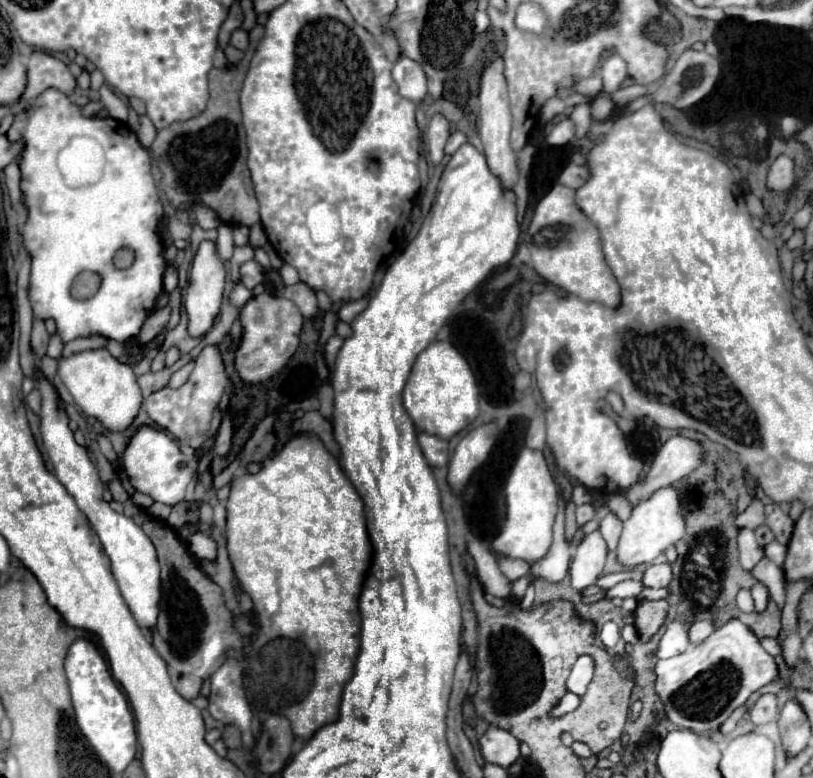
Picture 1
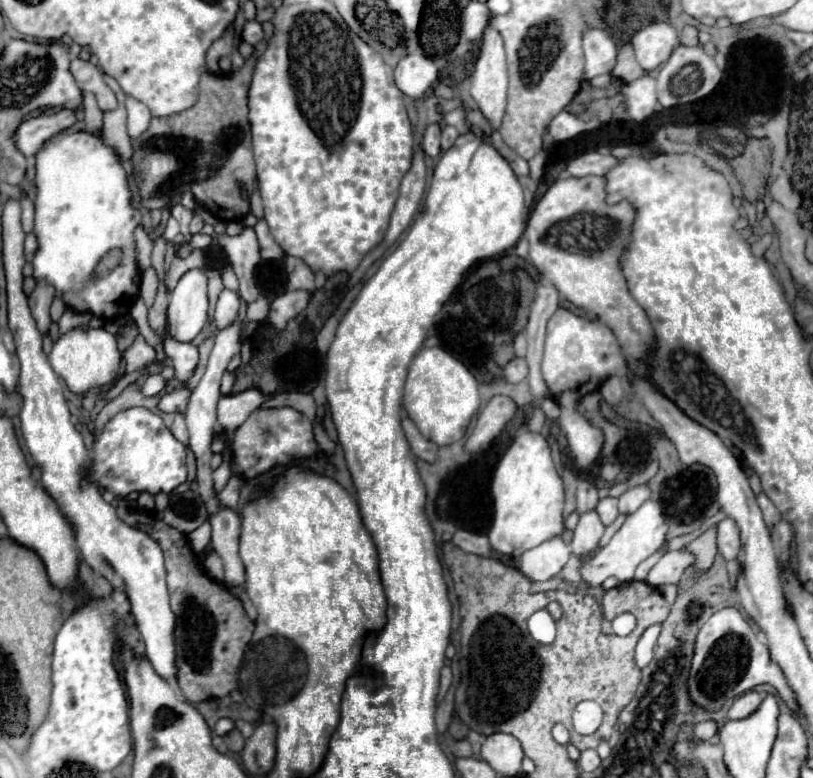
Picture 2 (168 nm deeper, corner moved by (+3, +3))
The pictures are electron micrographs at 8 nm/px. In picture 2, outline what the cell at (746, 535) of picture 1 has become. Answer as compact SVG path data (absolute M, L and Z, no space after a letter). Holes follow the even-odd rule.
M721 520L719 522L719 534L717 534L717 546L725 560L735 560L737 552L741 550L741 532L735 524L735 520Z

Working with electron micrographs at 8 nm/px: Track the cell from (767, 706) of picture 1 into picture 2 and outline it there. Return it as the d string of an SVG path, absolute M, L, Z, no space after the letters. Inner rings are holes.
M747 692L747 694L743 694L731 706L729 718L731 720L741 720L745 716L751 716L761 706L761 700L763 700L763 694L759 694L759 692Z

